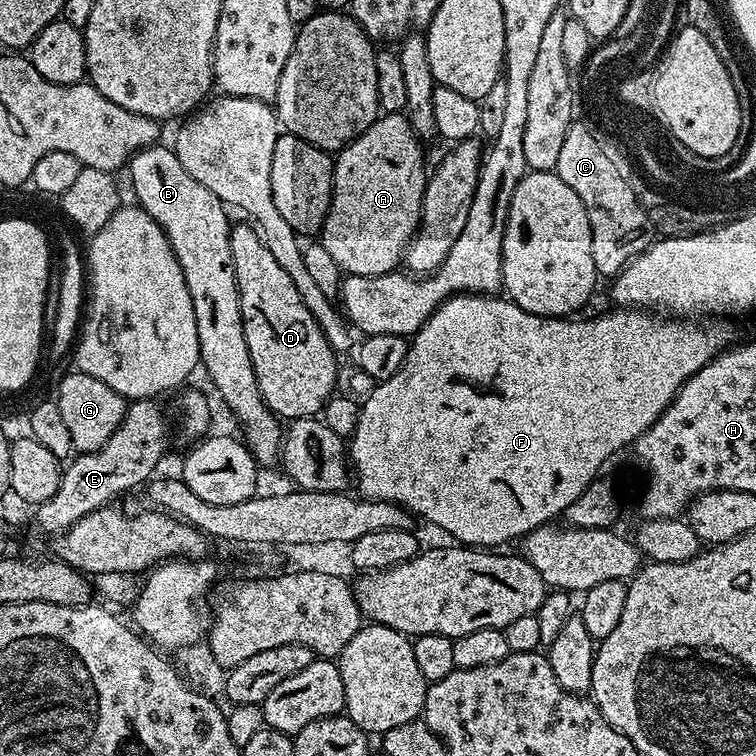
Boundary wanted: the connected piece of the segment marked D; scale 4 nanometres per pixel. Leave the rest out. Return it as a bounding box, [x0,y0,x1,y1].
[230,223,337,422]

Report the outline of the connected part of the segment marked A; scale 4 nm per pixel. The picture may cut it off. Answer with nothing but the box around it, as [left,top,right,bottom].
[318,112,429,276]

